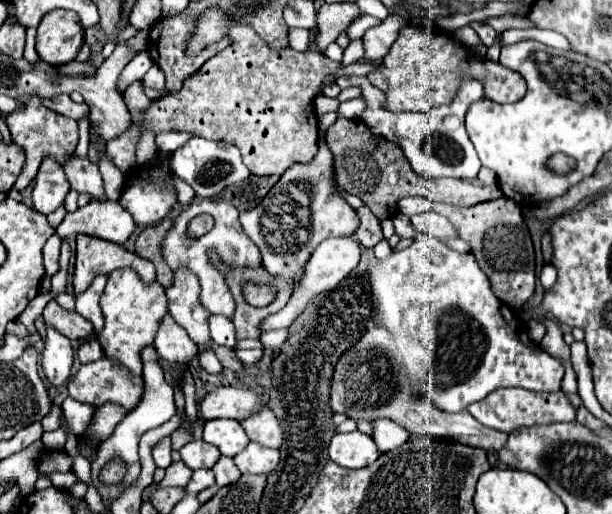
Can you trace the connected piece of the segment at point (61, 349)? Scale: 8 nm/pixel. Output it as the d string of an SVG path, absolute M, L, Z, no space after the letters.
M47 328L47 342L43 350L43 370L53 386L61 386L69 380L71 366L75 360L75 348L73 342L65 336L61 336L57 330Z

